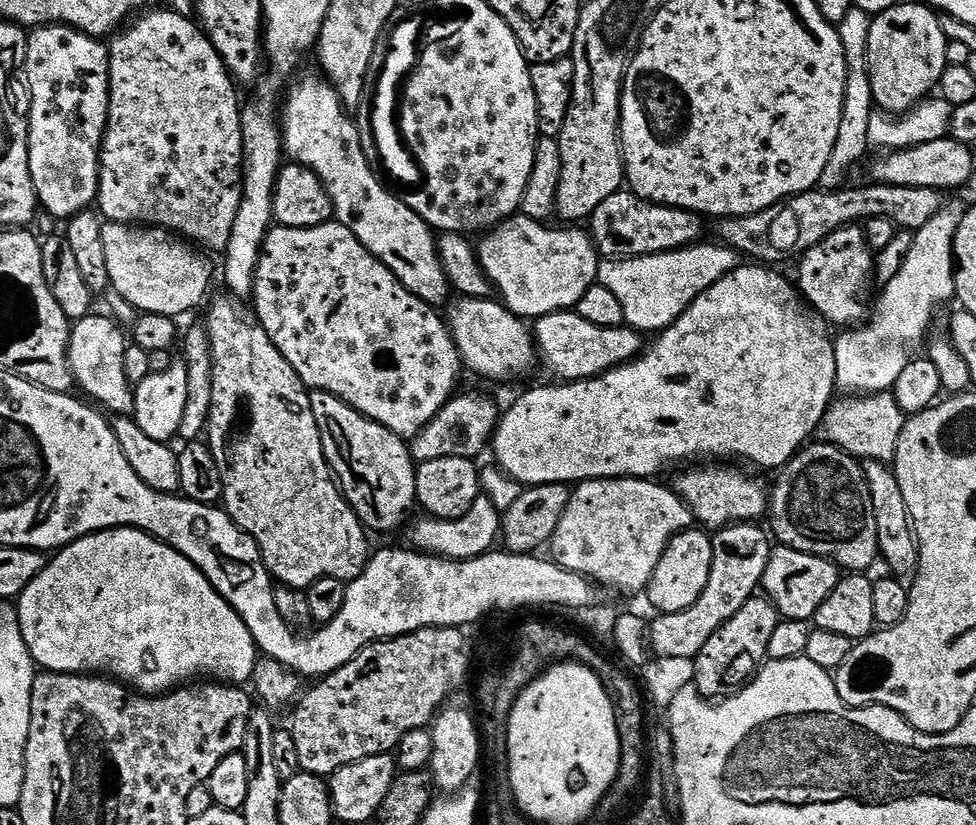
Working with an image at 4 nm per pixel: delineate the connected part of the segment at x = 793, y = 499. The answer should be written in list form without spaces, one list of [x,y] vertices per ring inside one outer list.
[[[809,443],[792,457],[792,489],[788,492],[788,500],[784,496],[778,497],[777,500],[775,497],[776,521],[773,522],[771,531],[774,536],[776,531],[775,539],[781,545],[821,556],[849,573],[860,574],[868,570],[864,568],[870,567],[880,556],[878,522],[874,518],[874,502],[870,498],[870,486],[864,473],[864,464],[849,452],[844,452],[837,444],[819,443]]]

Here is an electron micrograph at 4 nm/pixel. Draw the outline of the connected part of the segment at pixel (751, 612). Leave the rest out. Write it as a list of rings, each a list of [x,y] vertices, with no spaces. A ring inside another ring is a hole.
[[[757,594],[746,602],[746,606],[742,606],[742,610],[738,610],[738,614],[734,614],[734,618],[714,630],[714,634],[710,634],[710,642],[706,642],[706,646],[702,646],[694,658],[694,687],[700,691],[701,696],[716,702],[721,698],[735,696],[746,687],[765,663],[770,637],[780,625],[781,619],[780,612],[771,600],[763,594]]]

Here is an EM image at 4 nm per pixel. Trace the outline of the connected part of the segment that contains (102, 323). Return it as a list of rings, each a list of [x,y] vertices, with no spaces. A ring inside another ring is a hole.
[[[89,314],[71,325],[72,336],[68,340],[68,365],[72,368],[75,383],[80,384],[93,396],[93,401],[101,400],[105,409],[114,408],[124,414],[133,407],[134,392],[126,374],[124,359],[130,344],[120,333],[121,325],[111,315]],[[96,399],[96,400],[95,400]],[[108,407],[108,408],[107,408]]]

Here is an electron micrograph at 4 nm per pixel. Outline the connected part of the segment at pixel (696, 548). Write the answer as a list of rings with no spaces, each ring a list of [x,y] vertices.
[[[685,530],[677,532],[672,541],[666,546],[658,566],[654,570],[648,587],[646,597],[657,609],[657,613],[681,612],[698,598],[702,598],[702,590],[706,590],[706,582],[710,582],[710,570],[714,550],[712,549],[712,536],[707,531]]]

